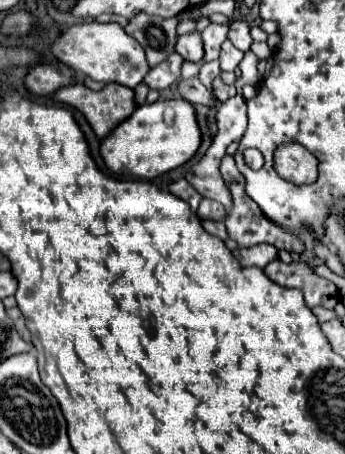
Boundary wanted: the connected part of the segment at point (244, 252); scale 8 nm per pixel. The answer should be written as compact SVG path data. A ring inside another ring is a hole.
M262 243L262 245L254 245L254 247L238 247L236 249L236 259L242 267L260 267L264 269L264 265L268 265L268 261L278 257L278 251L274 249L274 245Z

